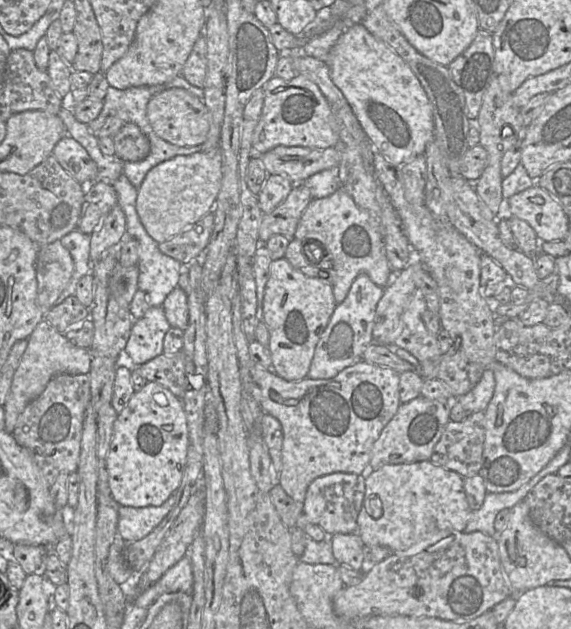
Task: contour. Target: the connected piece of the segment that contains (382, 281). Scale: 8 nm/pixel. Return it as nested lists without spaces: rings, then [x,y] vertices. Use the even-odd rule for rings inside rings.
[[[338,189],[325,198],[311,200],[298,223],[294,239],[314,240],[322,245],[318,255],[322,261],[320,264],[313,262],[312,265],[319,265],[323,271],[328,273],[329,276],[325,280],[330,281],[337,304],[346,298],[352,283],[360,274],[367,275],[373,283],[382,288],[390,285],[394,280],[394,274],[386,256],[380,222],[368,211],[358,207],[352,197],[343,189]]]

